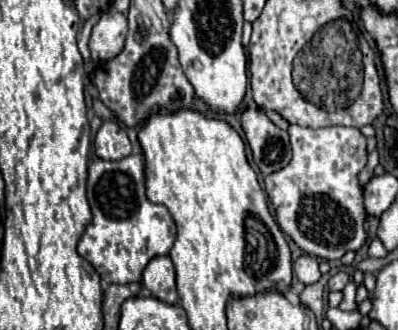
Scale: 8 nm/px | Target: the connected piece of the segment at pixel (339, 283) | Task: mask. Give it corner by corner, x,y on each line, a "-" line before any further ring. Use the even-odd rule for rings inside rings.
338,271
338,273
334,273
334,275
330,277
328,289
330,289
330,291
342,291
342,289
346,287
348,279
350,279
350,275
348,275
346,271

